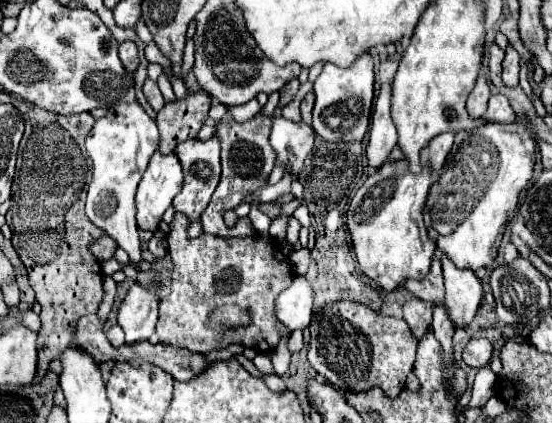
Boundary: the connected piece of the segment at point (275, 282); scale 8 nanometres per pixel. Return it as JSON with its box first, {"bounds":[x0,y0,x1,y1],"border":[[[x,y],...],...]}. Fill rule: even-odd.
{"bounds":[155,213,291,355],"border":[[[177,213],[169,231],[169,255],[173,259],[173,283],[169,297],[161,299],[159,321],[155,327],[161,343],[185,347],[191,353],[225,349],[231,343],[239,343],[267,355],[275,351],[279,331],[285,327],[275,319],[273,305],[277,293],[287,287],[287,273],[291,273],[291,265],[269,233],[225,239],[203,233],[197,239],[189,239],[187,219],[183,213]],[[267,257],[275,257],[279,263],[267,263]],[[223,303],[237,303],[253,313],[251,325],[217,337],[217,333],[207,327],[207,313]]]}

